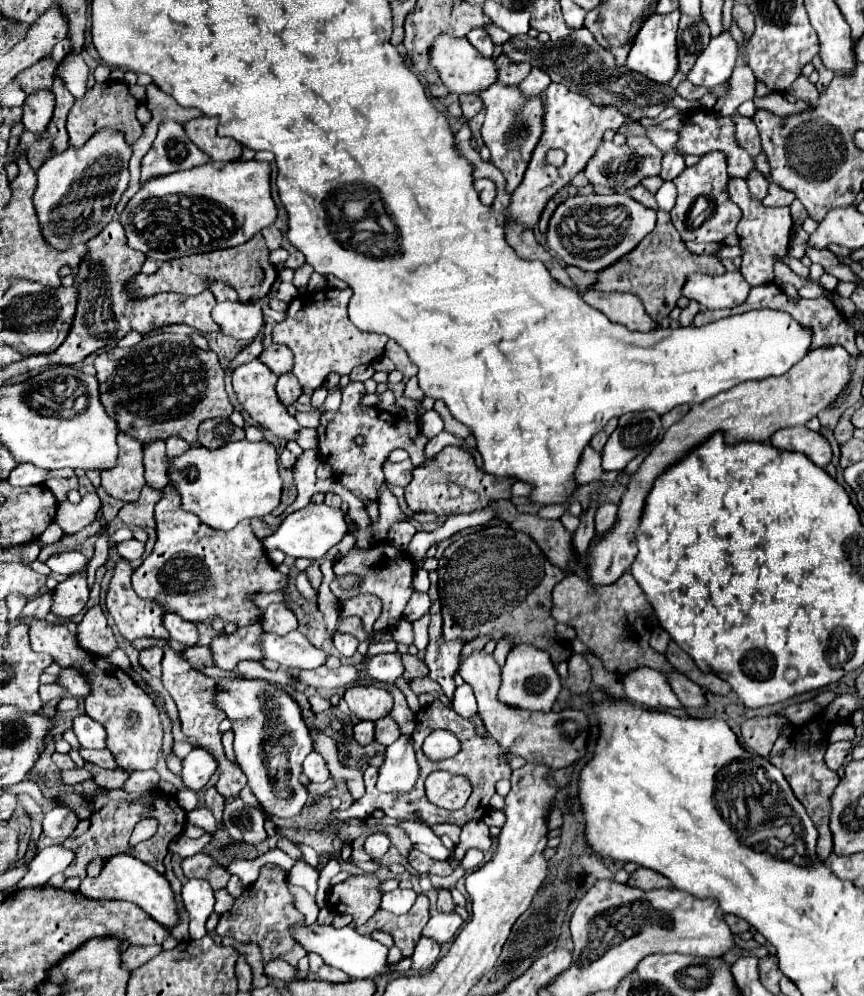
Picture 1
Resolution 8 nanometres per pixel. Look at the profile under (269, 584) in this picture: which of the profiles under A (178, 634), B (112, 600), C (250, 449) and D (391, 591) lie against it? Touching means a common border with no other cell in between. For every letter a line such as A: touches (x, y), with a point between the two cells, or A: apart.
A: touches (180, 616)
B: touches (142, 597)
C: touches (199, 518)
D: apart

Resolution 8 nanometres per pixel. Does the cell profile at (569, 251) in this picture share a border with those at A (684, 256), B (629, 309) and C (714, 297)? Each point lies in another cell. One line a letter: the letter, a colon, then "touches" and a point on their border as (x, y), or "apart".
A: touches (625, 254)
B: apart
C: apart

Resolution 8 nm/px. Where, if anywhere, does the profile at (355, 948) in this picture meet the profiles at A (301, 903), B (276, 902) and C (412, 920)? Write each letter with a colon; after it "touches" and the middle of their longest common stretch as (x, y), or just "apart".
A: touches (310, 923)
B: touches (294, 939)
C: touches (361, 933)

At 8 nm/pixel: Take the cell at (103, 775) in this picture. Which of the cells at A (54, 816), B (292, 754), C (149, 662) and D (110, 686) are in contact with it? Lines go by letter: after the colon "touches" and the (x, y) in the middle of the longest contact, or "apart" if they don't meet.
A: apart
B: apart
C: apart
D: touches (123, 769)

